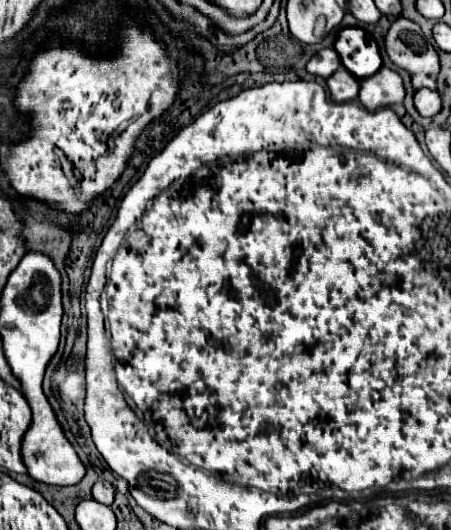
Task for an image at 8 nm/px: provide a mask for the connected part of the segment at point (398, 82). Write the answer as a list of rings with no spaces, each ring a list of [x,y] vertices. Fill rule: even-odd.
[[[382,67],[376,75],[360,81],[358,99],[366,109],[380,109],[386,105],[402,103],[404,95],[406,89],[402,77],[388,67]]]

